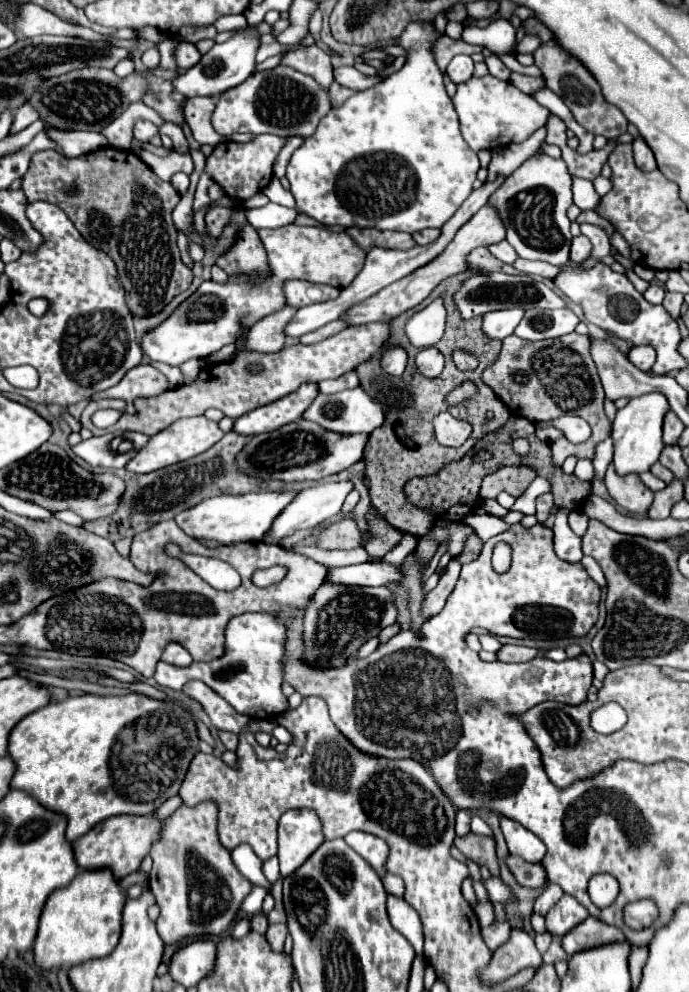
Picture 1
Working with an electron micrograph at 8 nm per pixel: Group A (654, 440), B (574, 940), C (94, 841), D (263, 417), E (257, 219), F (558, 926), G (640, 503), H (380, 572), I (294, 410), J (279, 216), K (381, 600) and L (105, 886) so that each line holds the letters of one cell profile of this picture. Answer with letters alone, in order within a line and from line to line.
A
B
C
D I
E J
F
G
H
K
L

